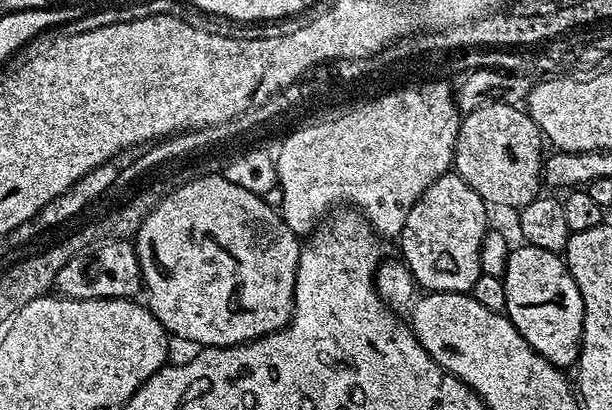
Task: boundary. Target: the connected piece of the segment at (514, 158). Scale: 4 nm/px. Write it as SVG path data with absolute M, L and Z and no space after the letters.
M489 103L485 107L477 107L477 111L462 114L455 140L454 172L458 173L488 206L500 205L503 209L518 211L533 203L535 197L540 196L539 185L544 184L543 162L545 160L545 138L542 131L533 123L526 108L519 105L506 105L505 103Z

